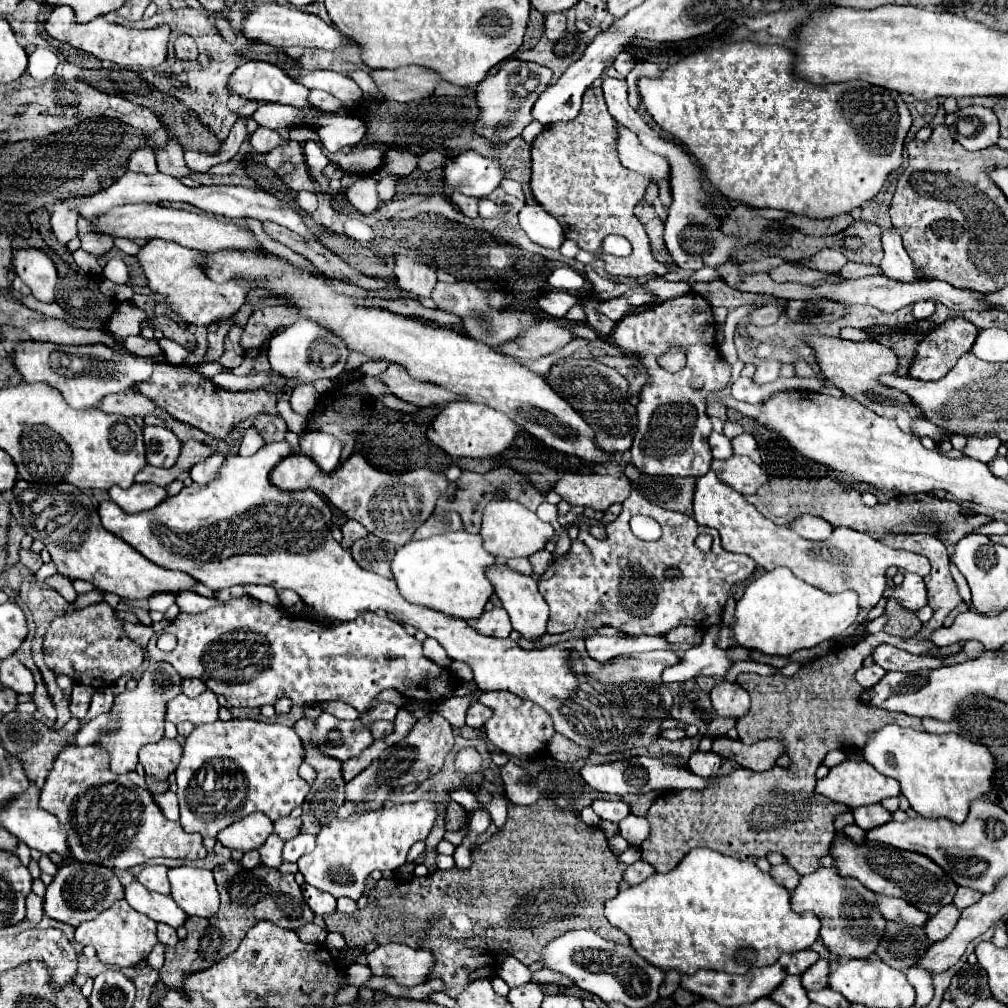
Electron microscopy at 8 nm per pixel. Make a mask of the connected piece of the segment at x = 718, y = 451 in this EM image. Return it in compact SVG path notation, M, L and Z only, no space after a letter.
M716 431L710 435L710 449L712 449L714 459L730 459L734 455L730 439Z

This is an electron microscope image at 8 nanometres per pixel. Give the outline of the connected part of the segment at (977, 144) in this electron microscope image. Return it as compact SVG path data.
M970 105L970 107L958 109L956 113L946 115L944 123L950 127L950 131L960 135L956 139L968 151L986 149L990 145L996 145L998 141L998 119L986 107Z

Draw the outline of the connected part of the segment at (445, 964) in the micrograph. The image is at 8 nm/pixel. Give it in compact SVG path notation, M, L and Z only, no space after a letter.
M542 799L542 801L534 803L534 805L514 805L514 803L508 803L508 819L506 819L504 827L500 831L496 831L486 843L478 845L472 851L472 865L468 869L458 869L458 867L452 867L452 869L446 869L446 871L438 869L438 871L434 871L428 877L414 877L414 879L408 879L408 881L380 879L372 887L372 891L368 895L368 905L364 909L356 909L354 913L332 913L332 915L326 915L324 921L326 921L328 931L336 931L336 933L340 933L346 939L348 947L364 947L366 943L376 939L380 945L382 943L402 943L402 945L408 945L412 949L426 949L436 959L436 965L434 965L434 969L432 969L432 973L428 975L426 981L440 979L440 981L444 981L446 989L464 987L468 983L468 973L472 973L472 971L476 971L480 967L486 967L486 965L500 965L506 955L518 957L524 965L536 963L540 959L540 951L542 951L544 943L548 943L550 939L554 939L554 937L558 937L558 935L562 935L562 933L566 933L570 929L592 929L598 935L602 935L604 939L610 939L610 941L620 943L620 945L628 945L628 937L620 929L612 927L608 923L608 919L604 917L604 913L602 913L604 903L618 895L618 883L622 881L624 867L626 865L620 865L616 855L608 849L606 835L604 835L604 831L600 827L584 825L578 815L574 815L570 811L564 811L564 809L558 809L552 799Z

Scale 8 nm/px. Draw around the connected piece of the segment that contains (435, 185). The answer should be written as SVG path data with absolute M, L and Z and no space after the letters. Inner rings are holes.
M414 169L410 175L400 177L396 185L398 197L402 195L444 195L444 169L432 169L432 171L422 171Z

